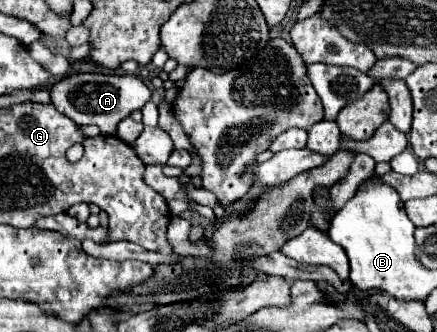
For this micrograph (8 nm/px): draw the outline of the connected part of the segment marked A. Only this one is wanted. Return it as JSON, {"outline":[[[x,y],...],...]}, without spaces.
{"outline":[[[76,73],[50,87],[52,105],[78,125],[98,125],[104,135],[112,135],[122,119],[132,111],[142,109],[150,99],[150,89],[136,75],[104,75],[104,73]]]}

